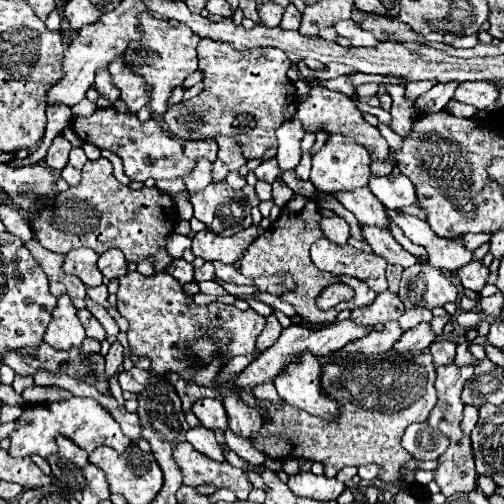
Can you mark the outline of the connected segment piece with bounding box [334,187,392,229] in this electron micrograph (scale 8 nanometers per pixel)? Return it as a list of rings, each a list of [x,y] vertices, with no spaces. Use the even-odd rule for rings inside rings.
[[[368,187],[336,193],[334,197],[348,211],[352,211],[356,215],[356,219],[360,221],[360,225],[364,225],[364,227],[374,225],[374,227],[380,227],[380,229],[390,229],[392,219],[388,215],[386,207],[382,205],[382,201]]]

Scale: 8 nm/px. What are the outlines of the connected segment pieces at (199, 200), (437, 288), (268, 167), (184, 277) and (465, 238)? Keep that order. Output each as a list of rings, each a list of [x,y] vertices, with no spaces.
[[[210,183],[204,191],[192,193],[194,217],[216,235],[236,235],[252,225],[250,203],[228,183]]]
[[[416,263],[416,265],[408,267],[408,269],[404,269],[398,297],[402,299],[406,309],[412,309],[412,307],[434,309],[434,307],[444,307],[446,303],[456,303],[458,289],[444,277],[444,273],[440,269],[436,269],[436,267],[428,265],[428,263]]]
[[[276,159],[262,161],[262,163],[254,169],[254,175],[258,177],[258,181],[264,181],[264,183],[274,183],[276,177],[278,177],[278,173],[280,173],[280,169],[278,169]]]
[[[174,259],[172,265],[168,267],[168,273],[178,281],[178,283],[190,283],[192,275],[194,275],[194,267],[190,263],[186,263],[184,259]]]
[[[464,233],[464,235],[460,235],[460,239],[462,239],[462,243],[464,243],[464,247],[468,249],[468,251],[474,251],[474,249],[478,249],[482,243],[488,243],[490,241],[490,235],[488,233]]]

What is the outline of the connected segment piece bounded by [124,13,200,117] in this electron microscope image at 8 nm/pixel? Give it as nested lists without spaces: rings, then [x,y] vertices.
[[[140,13],[138,23],[140,23],[142,39],[132,41],[132,45],[128,45],[128,49],[124,51],[124,63],[128,63],[128,69],[132,69],[134,73],[140,73],[140,77],[144,77],[146,89],[150,93],[148,109],[156,117],[160,117],[164,113],[164,109],[168,107],[172,89],[182,85],[184,79],[192,71],[196,71],[196,67],[198,67],[196,45],[200,41],[200,37],[196,33],[192,33],[192,29],[188,25],[172,27],[172,25],[168,25],[168,21],[156,19],[150,13]]]

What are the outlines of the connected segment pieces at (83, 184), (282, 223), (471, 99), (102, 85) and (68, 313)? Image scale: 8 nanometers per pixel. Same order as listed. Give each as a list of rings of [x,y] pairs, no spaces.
[[[108,159],[86,161],[82,169],[82,181],[70,191],[60,193],[32,223],[34,237],[42,247],[56,253],[68,253],[70,249],[90,247],[98,255],[106,249],[120,249],[126,261],[138,263],[152,255],[156,271],[166,271],[172,257],[164,249],[164,239],[174,231],[172,223],[172,199],[156,187],[142,187],[138,191],[122,185],[114,177],[114,169]]]
[[[294,193],[292,199],[282,207],[282,215],[270,225],[270,229],[264,235],[260,235],[252,243],[248,253],[242,257],[242,275],[248,277],[248,279],[272,277],[272,275],[280,275],[280,273],[290,273],[292,275],[292,279],[296,281],[296,289],[290,289],[288,293],[282,293],[280,299],[290,303],[296,309],[296,315],[302,317],[303,324],[311,328],[329,325],[336,320],[338,311],[323,311],[316,307],[316,295],[322,291],[322,287],[330,285],[334,279],[348,283],[354,291],[362,291],[362,305],[356,301],[356,307],[372,305],[372,301],[376,299],[376,293],[364,281],[354,279],[354,277],[324,273],[324,271],[316,269],[316,265],[312,263],[310,245],[316,243],[320,237],[324,237],[324,231],[320,229],[322,217],[324,217],[322,209],[314,199],[310,199],[306,195],[300,195],[300,193]]]
[[[464,81],[456,87],[456,99],[476,109],[494,109],[498,99],[498,89],[488,81]]]
[[[98,69],[98,73],[96,73],[96,81],[94,81],[94,87],[96,87],[98,95],[110,99],[112,103],[120,97],[120,91],[112,85],[112,79],[110,79],[108,69]]]
[[[62,295],[58,299],[58,307],[52,313],[52,321],[48,323],[44,341],[56,349],[70,349],[74,345],[80,347],[84,337],[86,333],[76,315],[76,307],[68,295]]]

